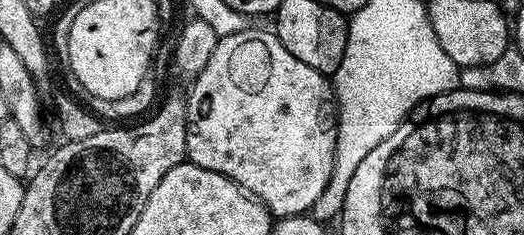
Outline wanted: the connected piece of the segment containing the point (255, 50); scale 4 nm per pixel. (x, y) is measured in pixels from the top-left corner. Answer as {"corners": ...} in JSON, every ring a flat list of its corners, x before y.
{"corners":[[248,28,219,38,209,62,200,74,190,83,191,95,186,95,187,104,187,156,186,161,197,164,201,168,209,168,213,172,221,172,221,176,231,178,242,186,252,198,258,200,271,211,276,219,291,218,295,214,306,215,307,210,318,198,322,199,327,193,327,185,335,167,335,132,337,129,337,99,328,75,319,70,309,68,309,64,301,64,293,52,281,44,281,40,270,29,254,30]]}

